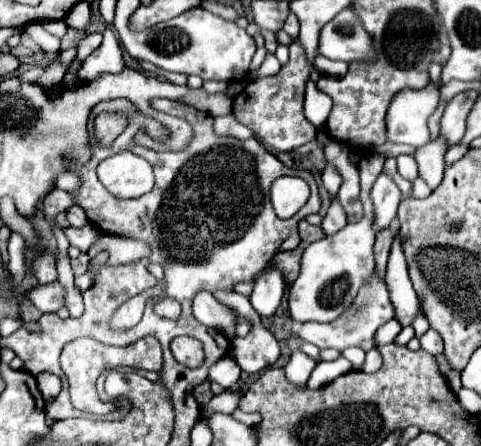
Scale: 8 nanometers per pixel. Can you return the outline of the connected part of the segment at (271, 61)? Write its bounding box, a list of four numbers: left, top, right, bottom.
[249,53,281,80]

